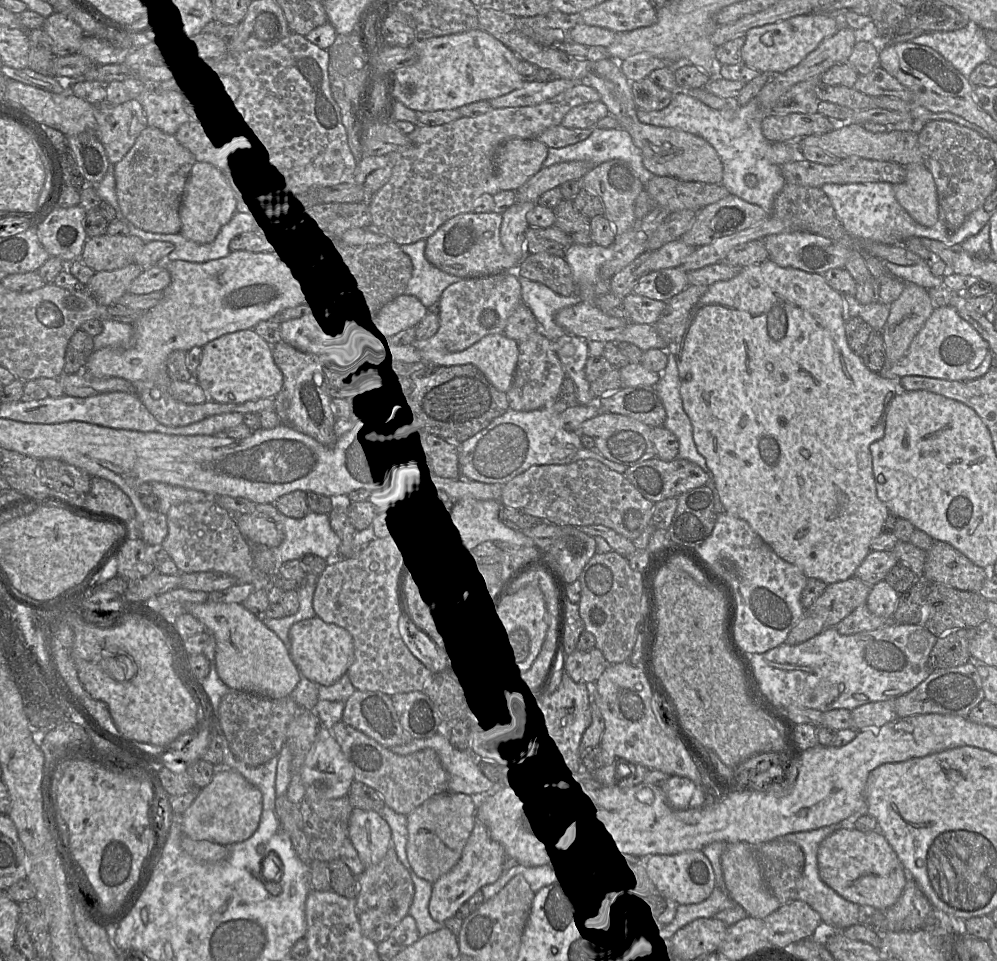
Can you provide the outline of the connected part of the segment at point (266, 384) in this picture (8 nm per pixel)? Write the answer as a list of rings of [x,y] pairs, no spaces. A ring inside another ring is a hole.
[[[253,329],[225,334],[203,347],[197,382],[210,398],[222,404],[240,404],[275,398],[283,387],[283,373],[273,358],[273,347]]]

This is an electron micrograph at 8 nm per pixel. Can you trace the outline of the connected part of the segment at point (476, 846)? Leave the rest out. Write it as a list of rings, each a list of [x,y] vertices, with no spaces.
[[[475,816],[472,833],[462,851],[458,863],[446,874],[433,883],[429,902],[431,917],[440,923],[456,915],[459,907],[484,886],[493,884],[503,874],[503,863],[507,855],[504,848],[493,840],[487,827]]]

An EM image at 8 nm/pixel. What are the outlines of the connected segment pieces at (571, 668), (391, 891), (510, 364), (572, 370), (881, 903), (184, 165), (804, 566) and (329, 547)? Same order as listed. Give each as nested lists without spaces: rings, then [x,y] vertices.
[[[593,648],[588,651],[575,650],[564,660],[564,671],[576,683],[593,685],[610,664],[602,652]]]
[[[393,844],[384,858],[377,864],[365,868],[358,876],[356,914],[363,935],[375,943],[391,936],[392,931],[409,913],[413,896],[414,883],[408,870],[400,862]]]
[[[491,334],[469,348],[442,354],[434,360],[436,366],[472,364],[500,392],[506,393],[512,384],[518,360],[518,343],[502,334]]]
[[[566,334],[553,341],[553,347],[561,362],[565,376],[575,384],[578,404],[587,406],[594,403],[595,398],[591,393],[584,371],[589,357],[588,342],[577,336]]]
[[[842,828],[826,837],[817,851],[817,865],[821,880],[844,899],[858,904],[862,909],[886,910],[901,896],[910,878],[884,835],[878,831],[859,831],[856,828]]]
[[[148,126],[125,157],[114,165],[116,194],[124,218],[137,228],[156,234],[181,231],[180,206],[195,156],[173,135]]]
[[[771,260],[761,264],[741,267],[739,273],[729,280],[719,281],[710,285],[706,292],[690,311],[686,325],[681,333],[679,341],[672,347],[667,348],[668,354],[673,354],[678,368],[680,381],[680,396],[683,409],[688,415],[692,424],[692,435],[697,451],[705,458],[706,464],[713,474],[713,481],[718,491],[724,512],[746,521],[754,532],[784,561],[798,567],[808,578],[815,578],[823,581],[825,584],[831,584],[839,581],[845,581],[854,576],[856,569],[860,566],[868,553],[871,551],[872,541],[883,532],[883,525],[889,515],[888,508],[879,500],[877,496],[875,480],[872,468],[872,455],[870,445],[881,439],[885,433],[886,416],[890,403],[894,396],[903,390],[899,385],[900,379],[891,379],[881,377],[878,373],[871,371],[862,361],[861,357],[850,348],[845,332],[846,307],[845,300],[841,293],[834,290],[821,274],[808,273],[794,268],[783,268]]]
[[[309,511],[303,518],[284,518],[284,540],[278,546],[282,563],[315,554],[326,559],[338,557],[341,540],[331,528],[329,514]]]

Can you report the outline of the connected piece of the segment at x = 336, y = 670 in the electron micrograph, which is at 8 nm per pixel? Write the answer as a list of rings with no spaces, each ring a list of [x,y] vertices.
[[[318,616],[293,624],[289,630],[290,656],[299,674],[317,685],[329,686],[336,683],[354,661],[354,641],[348,630],[327,623]]]

